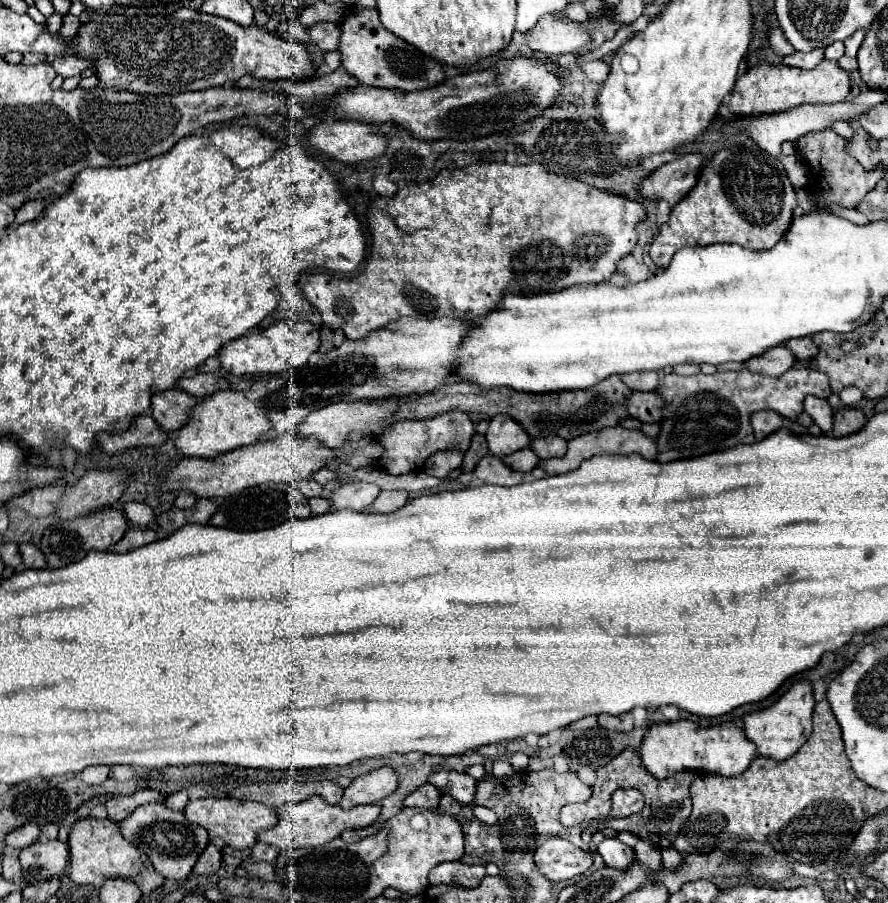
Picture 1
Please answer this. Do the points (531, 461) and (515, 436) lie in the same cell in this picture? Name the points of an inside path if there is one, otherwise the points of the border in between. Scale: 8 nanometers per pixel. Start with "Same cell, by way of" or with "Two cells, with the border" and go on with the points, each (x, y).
Two cells, with the border (502, 458), (505, 457), (505, 455), (510, 455), (511, 453), (515, 453), (515, 451), (520, 451), (521, 449), (525, 449), (525, 447), (530, 446)

